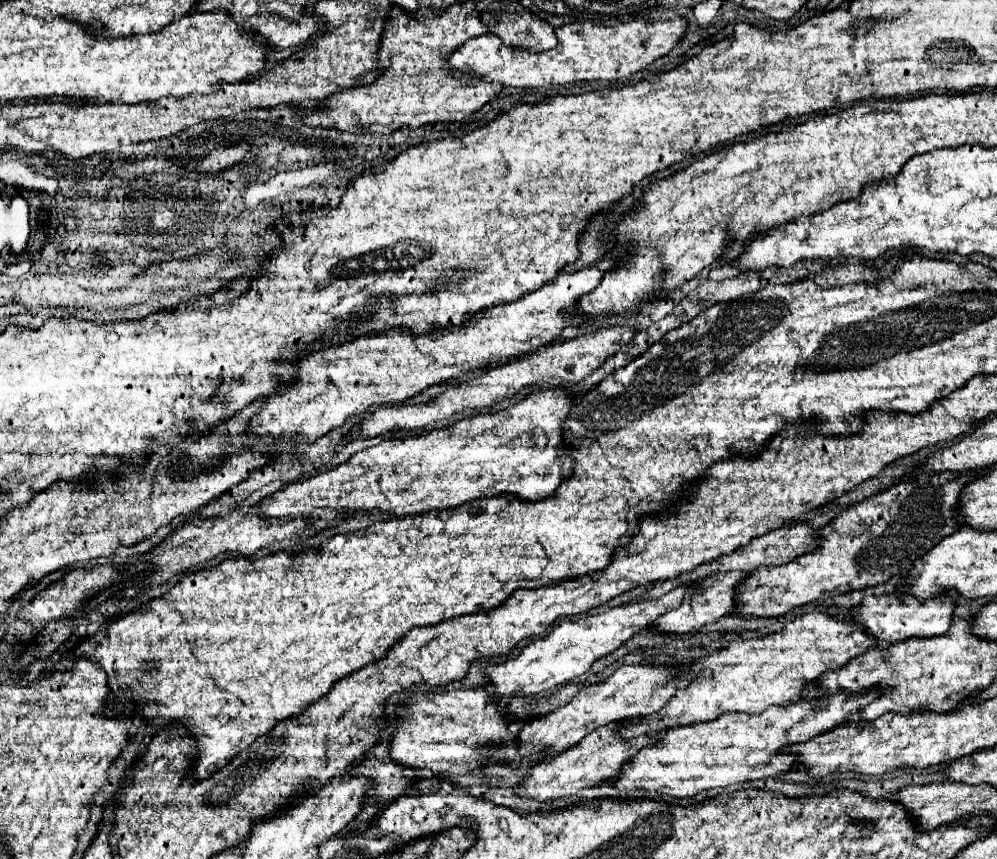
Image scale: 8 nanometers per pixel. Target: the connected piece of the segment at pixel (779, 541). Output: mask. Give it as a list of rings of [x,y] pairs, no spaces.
[[[796,524],[796,526],[782,526],[782,528],[776,528],[776,530],[770,530],[766,532],[764,536],[760,538],[752,538],[748,542],[748,546],[740,546],[736,548],[732,554],[724,556],[724,558],[716,558],[716,562],[708,562],[708,564],[700,564],[696,566],[694,570],[690,572],[684,572],[684,574],[678,574],[676,578],[672,580],[664,580],[656,586],[652,586],[644,598],[652,600],[652,598],[662,598],[664,594],[668,594],[670,590],[674,590],[676,586],[682,586],[682,584],[690,584],[690,582],[696,582],[696,580],[702,580],[710,574],[718,574],[718,572],[732,572],[732,570],[740,570],[740,572],[754,572],[756,568],[760,566],[780,566],[780,564],[788,564],[792,562],[794,558],[798,558],[800,554],[806,554],[810,550],[814,550],[814,544],[818,542],[816,538],[816,530],[810,526],[810,524]]]

